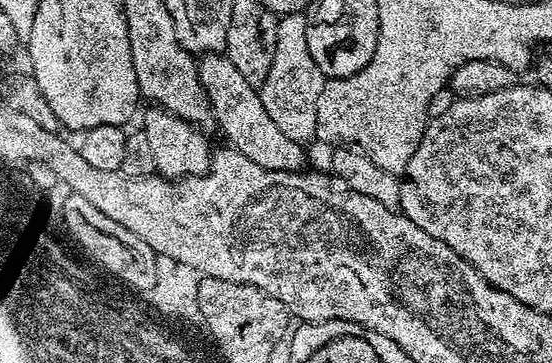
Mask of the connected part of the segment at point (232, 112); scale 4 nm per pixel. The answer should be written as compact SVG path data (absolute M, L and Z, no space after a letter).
M205 53L200 56L199 70L205 91L209 94L209 102L216 118L221 118L221 129L225 133L228 144L243 153L257 165L272 171L300 171L306 166L305 151L302 144L296 143L271 117L263 95L253 88L254 80L242 71L228 54Z

